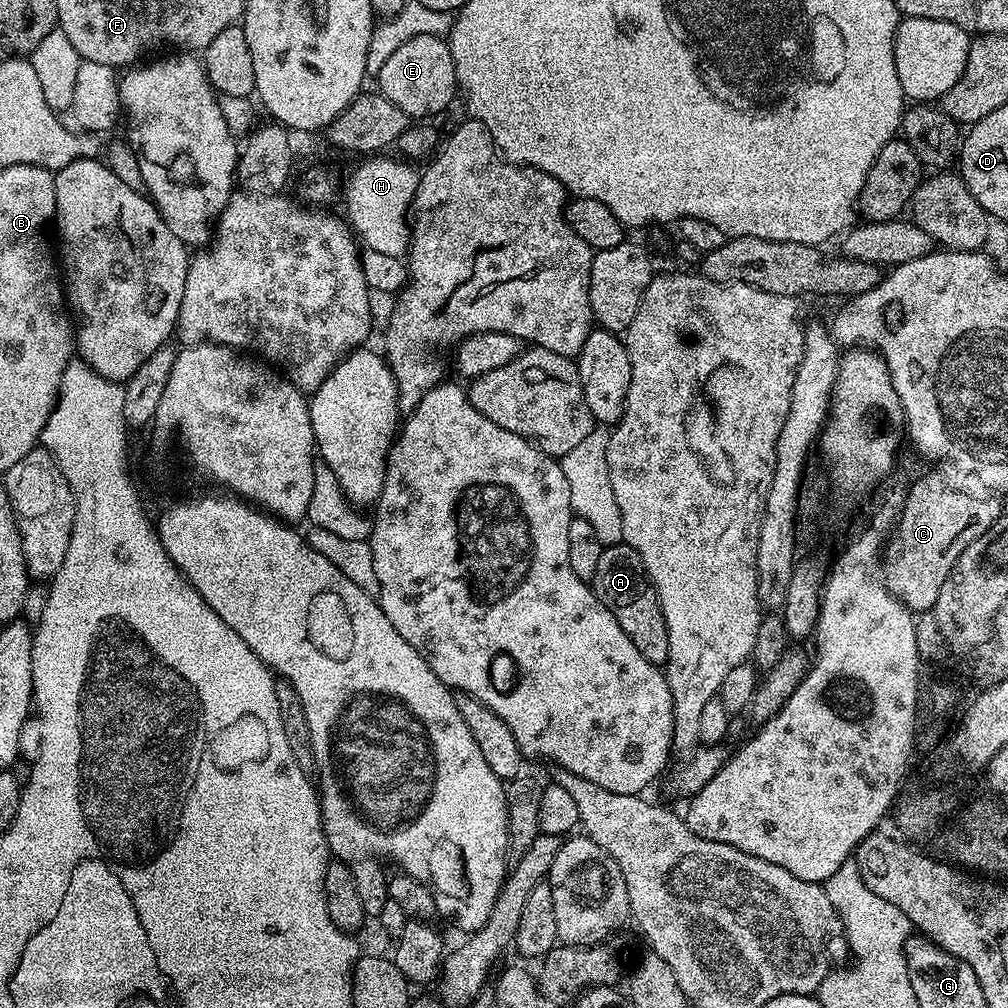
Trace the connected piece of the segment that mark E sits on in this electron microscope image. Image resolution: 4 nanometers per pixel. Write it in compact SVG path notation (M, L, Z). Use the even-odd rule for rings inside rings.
M418 34L399 41L394 54L379 65L379 76L379 91L409 118L436 118L432 116L446 111L452 99L458 96L454 58L448 49L447 39L442 36Z

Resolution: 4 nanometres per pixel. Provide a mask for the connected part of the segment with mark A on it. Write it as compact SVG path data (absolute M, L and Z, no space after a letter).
M623 542L607 545L602 558L598 558L598 570L592 576L590 584L602 606L610 610L614 618L618 618L618 626L626 630L626 638L634 642L634 647L642 653L642 658L657 666L667 665L670 634L666 630L666 618L662 618L658 594L648 578L638 550Z

